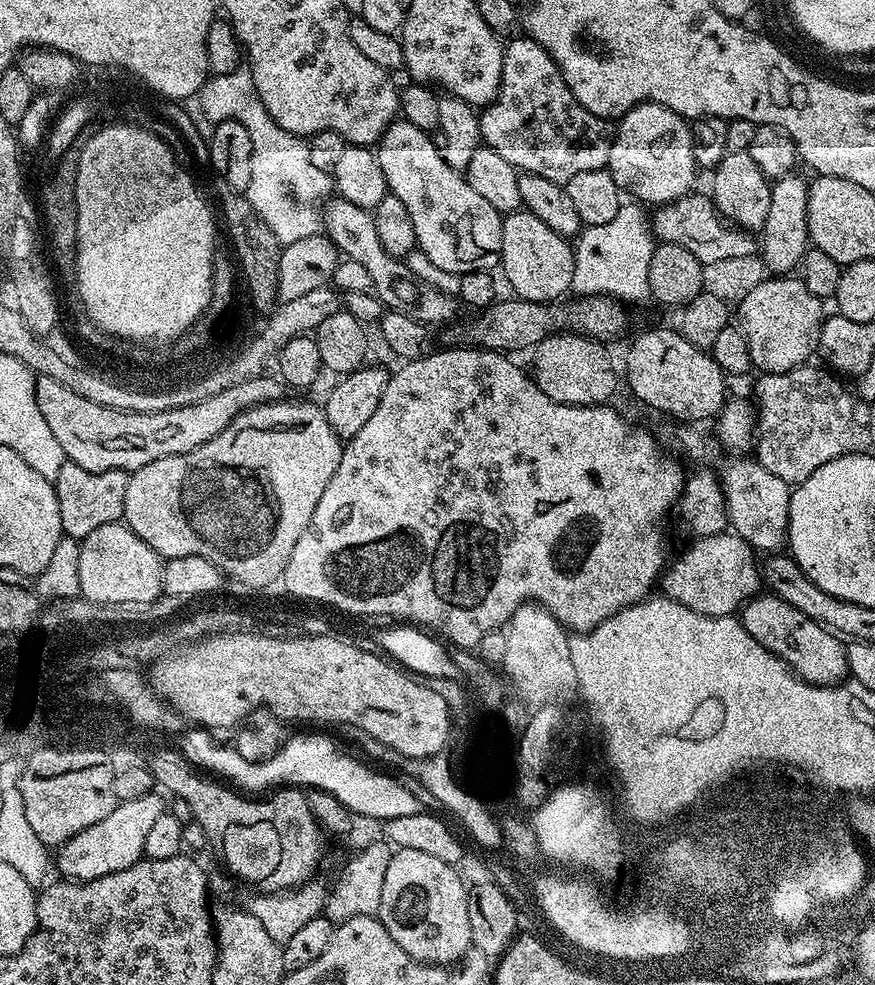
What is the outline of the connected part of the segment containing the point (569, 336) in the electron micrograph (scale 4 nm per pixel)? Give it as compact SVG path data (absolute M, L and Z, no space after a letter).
M565 330L537 344L532 356L532 368L536 385L559 404L570 406L590 406L591 404L607 405L616 392L616 372L612 369L612 360L603 343L592 340L589 336L573 334Z

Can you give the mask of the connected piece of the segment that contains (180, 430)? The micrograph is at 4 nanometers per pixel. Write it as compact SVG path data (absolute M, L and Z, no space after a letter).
M265 374L224 388L218 394L194 402L190 406L171 408L161 412L119 412L110 406L97 406L95 402L86 402L86 398L74 394L74 390L66 390L66 386L54 382L54 378L36 376L36 401L38 410L42 410L42 418L46 418L46 426L50 426L54 438L58 438L58 446L62 446L67 459L82 466L82 470L91 472L120 470L131 474L158 458L186 454L210 442L210 438L222 434L222 430L226 430L226 426L233 424L238 414L242 414L246 409L279 401L281 399L280 388L282 389L281 381L275 375Z

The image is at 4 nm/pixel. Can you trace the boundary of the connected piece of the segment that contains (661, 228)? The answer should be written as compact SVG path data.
M689 194L669 204L661 204L653 211L656 212L653 216L651 213L650 231L657 241L683 246L702 265L757 254L758 240L753 233L728 223L713 204L711 195L696 195Z

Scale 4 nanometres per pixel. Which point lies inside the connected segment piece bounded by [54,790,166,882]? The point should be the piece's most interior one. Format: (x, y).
(116, 843)

